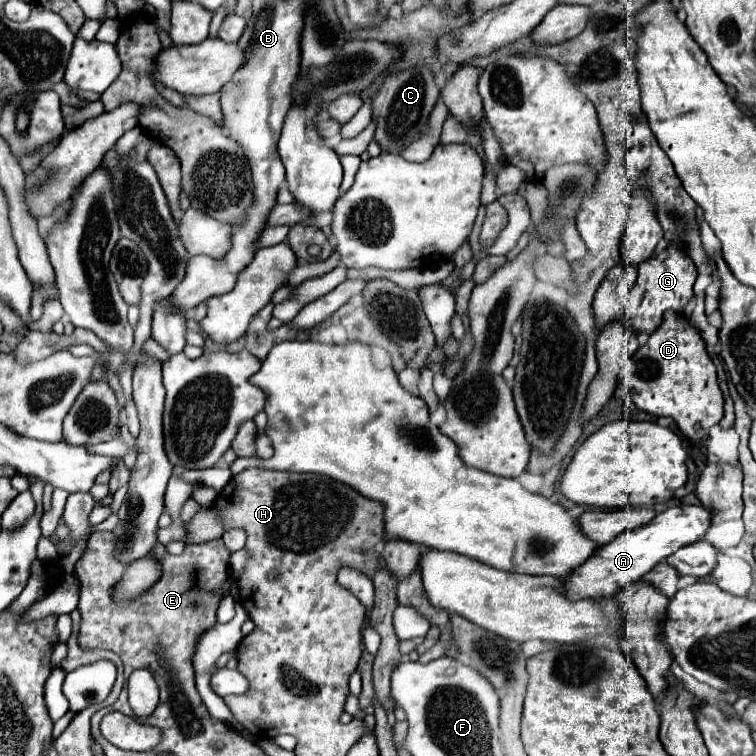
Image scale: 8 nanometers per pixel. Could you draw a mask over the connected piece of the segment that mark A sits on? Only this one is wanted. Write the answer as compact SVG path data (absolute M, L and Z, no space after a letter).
M673 506L667 508L665 512L657 514L649 524L635 528L633 532L623 532L621 536L617 536L617 540L599 546L595 550L595 554L581 564L581 568L573 570L565 580L569 580L569 592L573 592L573 596L603 596L603 598L613 598L620 589L620 586L627 586L635 580L639 580L641 576L645 576L645 572L649 572L653 566L657 566L661 560L665 560L667 556L675 554L679 548L689 546L697 540L701 540L709 526L713 522L713 512L709 512L709 508L705 506Z

